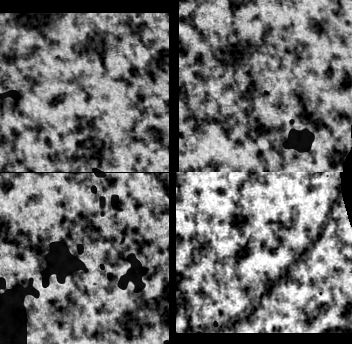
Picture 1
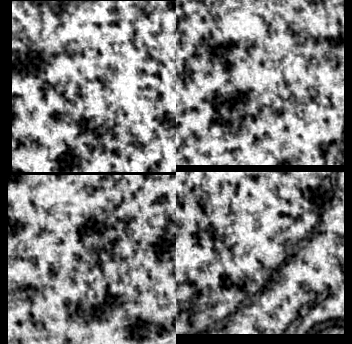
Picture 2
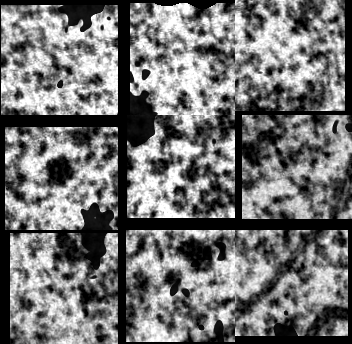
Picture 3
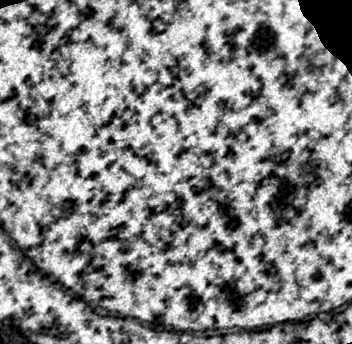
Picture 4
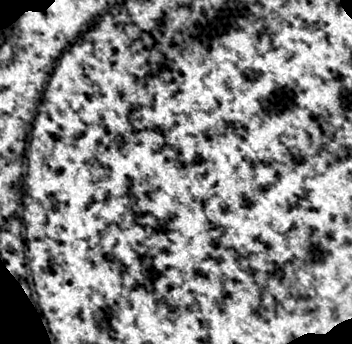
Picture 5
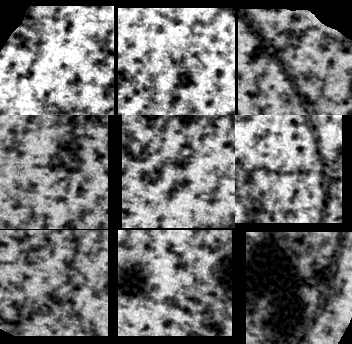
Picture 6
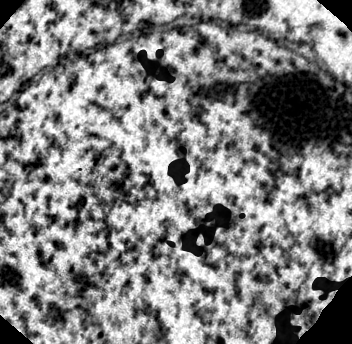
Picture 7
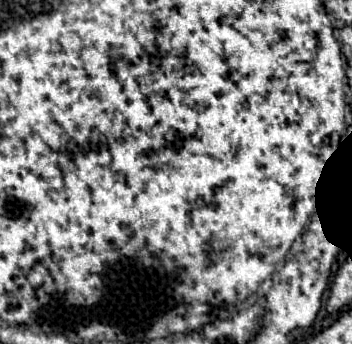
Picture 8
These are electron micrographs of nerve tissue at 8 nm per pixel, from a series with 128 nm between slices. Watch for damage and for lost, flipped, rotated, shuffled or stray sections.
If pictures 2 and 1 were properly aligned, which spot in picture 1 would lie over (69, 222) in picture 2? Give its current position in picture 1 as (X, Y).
(53, 219)

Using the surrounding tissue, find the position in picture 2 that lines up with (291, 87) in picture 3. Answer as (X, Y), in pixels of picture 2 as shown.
(290, 83)

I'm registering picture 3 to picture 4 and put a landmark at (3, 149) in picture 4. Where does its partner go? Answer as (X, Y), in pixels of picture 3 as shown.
(102, 328)

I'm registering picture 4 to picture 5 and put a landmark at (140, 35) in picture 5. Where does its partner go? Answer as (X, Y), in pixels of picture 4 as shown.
(38, 200)

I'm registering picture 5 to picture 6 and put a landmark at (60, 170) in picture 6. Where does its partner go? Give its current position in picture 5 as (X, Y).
(262, 235)

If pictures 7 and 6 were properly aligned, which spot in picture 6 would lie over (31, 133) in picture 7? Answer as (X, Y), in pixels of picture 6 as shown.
(186, 30)

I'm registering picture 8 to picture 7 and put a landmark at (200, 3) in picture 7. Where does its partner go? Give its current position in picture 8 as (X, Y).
(268, 316)

